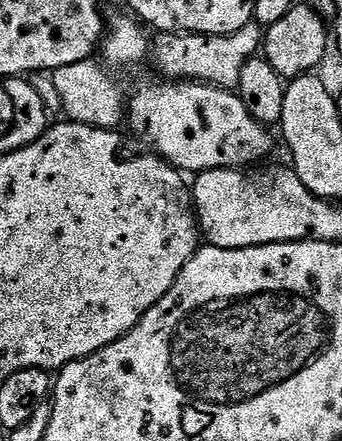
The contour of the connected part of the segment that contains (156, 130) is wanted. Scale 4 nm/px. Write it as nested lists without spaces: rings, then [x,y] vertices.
[[[161,81],[165,83],[145,83],[127,99],[127,126],[146,143],[152,154],[162,158],[182,173],[200,173],[211,169],[235,167],[249,169],[260,159],[265,159],[273,151],[270,128],[261,123],[247,109],[240,94],[224,87],[214,87],[211,83],[196,81]]]

